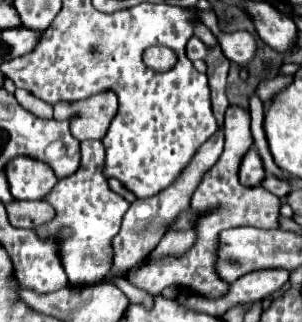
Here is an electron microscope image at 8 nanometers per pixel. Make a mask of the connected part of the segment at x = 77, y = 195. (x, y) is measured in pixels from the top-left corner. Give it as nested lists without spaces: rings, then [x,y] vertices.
[[[99,140],[81,142],[81,166],[75,174],[61,178],[51,194],[45,198],[55,208],[55,218],[43,226],[36,227],[36,234],[41,240],[53,239],[55,234],[67,226],[71,228],[71,238],[59,240],[61,262],[68,277],[106,276],[113,263],[111,240],[121,228],[121,216],[127,212],[129,202],[119,194],[111,192],[107,178],[103,174],[105,148]]]

